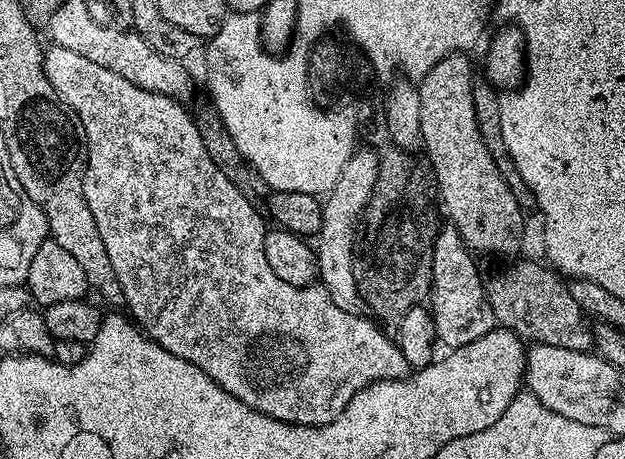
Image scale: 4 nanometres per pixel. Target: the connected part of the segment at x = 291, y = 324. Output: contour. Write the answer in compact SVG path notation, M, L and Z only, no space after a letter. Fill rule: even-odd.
M56 44L50 47L50 50L48 47L44 51L47 80L51 80L55 92L59 92L61 99L79 116L87 136L89 163L85 165L85 183L83 184L83 192L87 196L87 208L91 208L91 216L95 216L99 236L104 246L107 247L107 256L111 256L111 268L115 268L115 276L121 285L121 291L125 297L124 305L129 306L128 313L132 321L154 342L157 342L167 352L207 372L207 376L211 376L215 384L219 384L227 393L235 396L251 409L261 414L270 414L273 418L284 422L293 422L296 426L327 424L335 420L335 416L339 416L339 412L343 412L343 408L351 404L355 392L367 388L367 384L379 380L403 378L410 373L411 368L403 352L390 335L388 338L384 334L386 331L380 325L374 324L368 317L367 319L361 318L365 316L360 313L339 308L339 304L335 304L335 300L327 296L325 287L320 284L307 286L287 284L287 280L279 280L279 276L271 272L271 264L267 264L267 252L265 251L266 219L247 202L246 196L243 196L232 180L215 166L215 160L207 154L207 147L203 144L194 115L190 111L185 111L181 107L184 105L178 99L139 88L131 84L131 80L123 80L123 76L99 64L91 64L91 60L87 60L87 56L79 56L79 52L71 52Z

